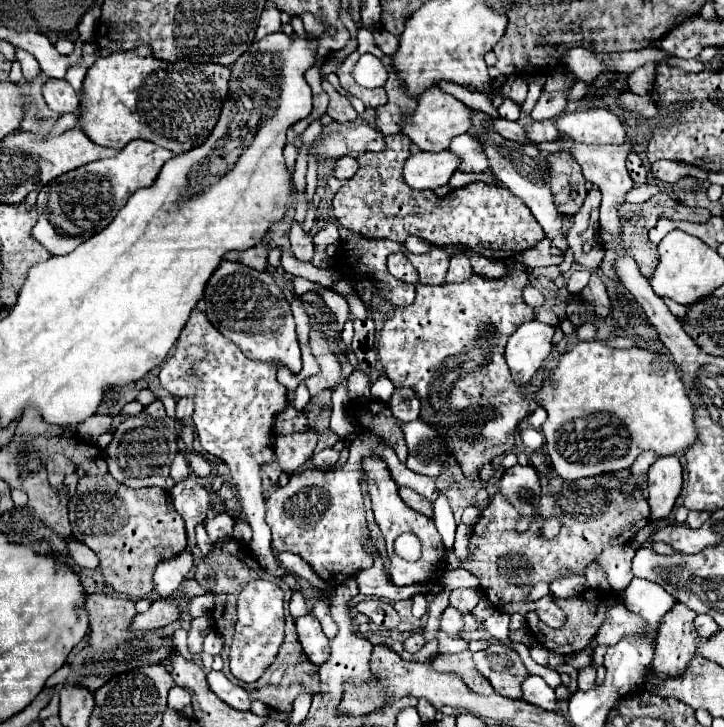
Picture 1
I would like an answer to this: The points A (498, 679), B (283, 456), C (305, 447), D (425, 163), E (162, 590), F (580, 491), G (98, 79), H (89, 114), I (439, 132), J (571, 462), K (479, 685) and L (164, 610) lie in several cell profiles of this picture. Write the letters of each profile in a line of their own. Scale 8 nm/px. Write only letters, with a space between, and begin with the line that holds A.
A
B C
D
E
F
G H
I
J
K
L

